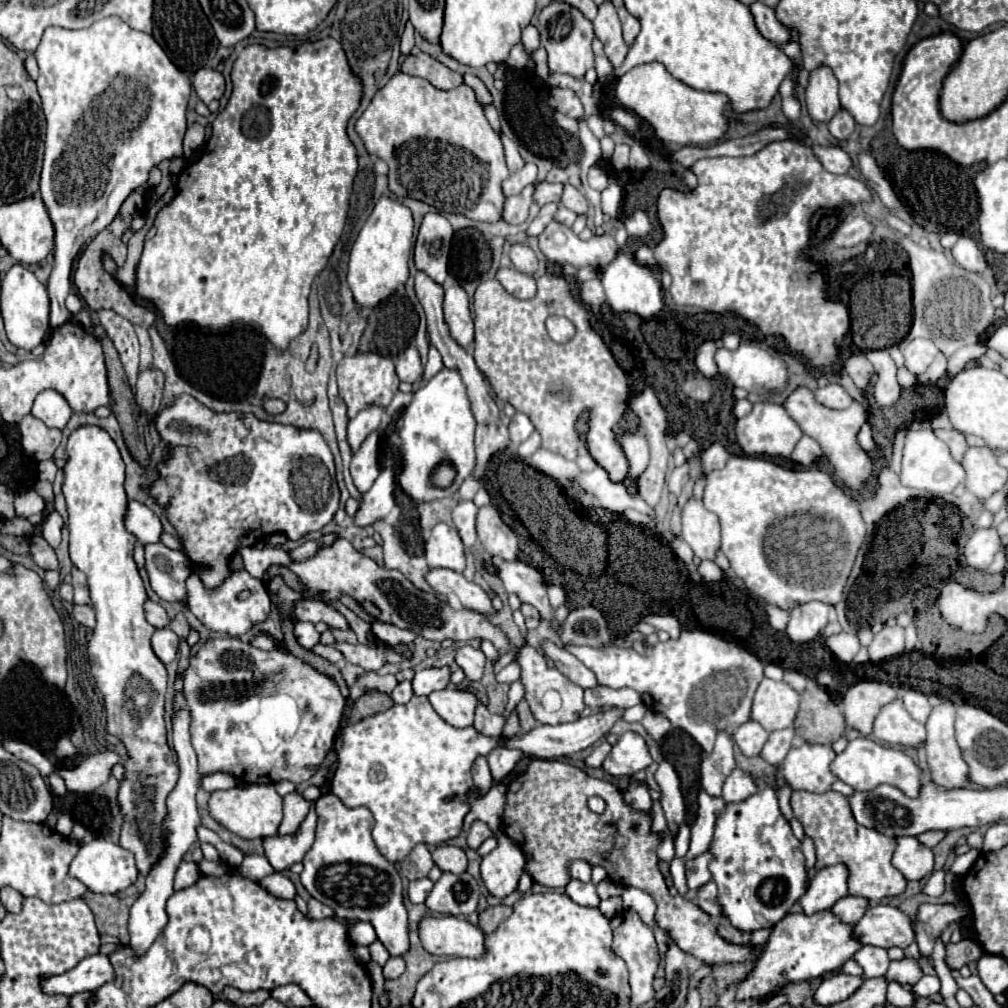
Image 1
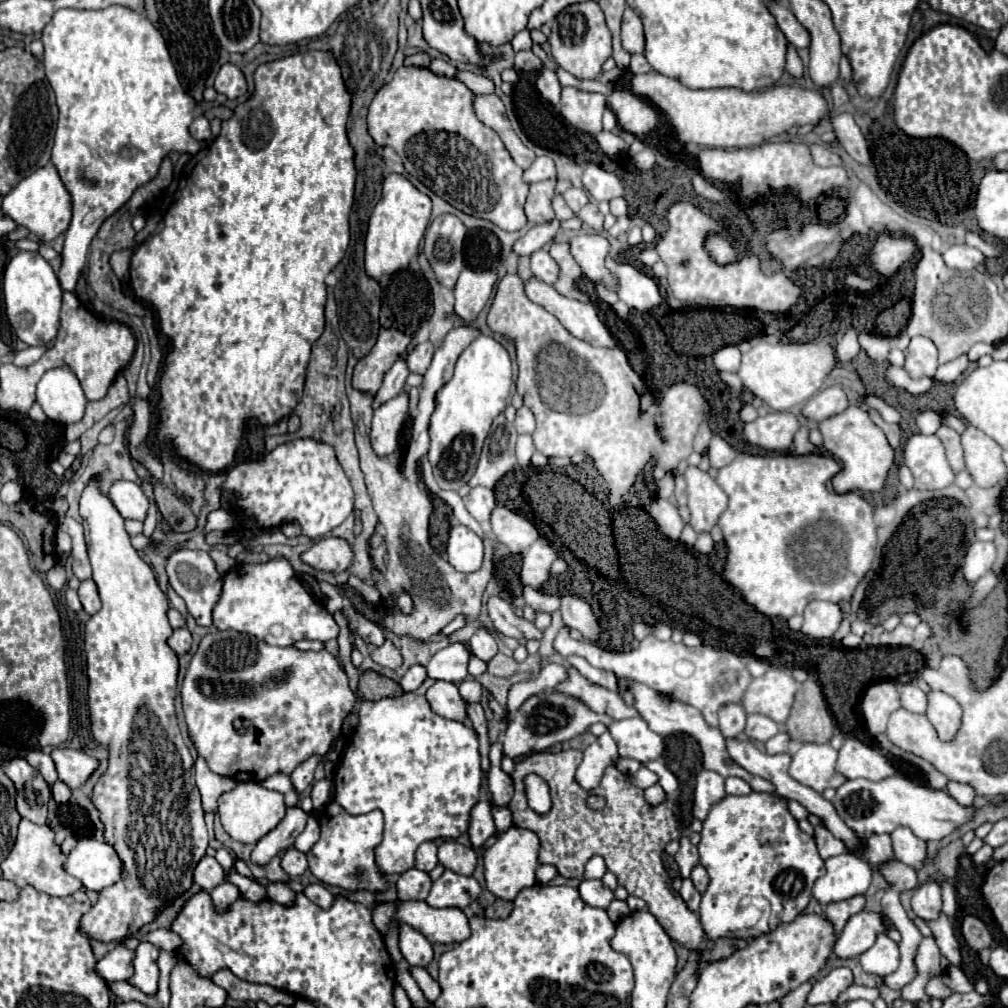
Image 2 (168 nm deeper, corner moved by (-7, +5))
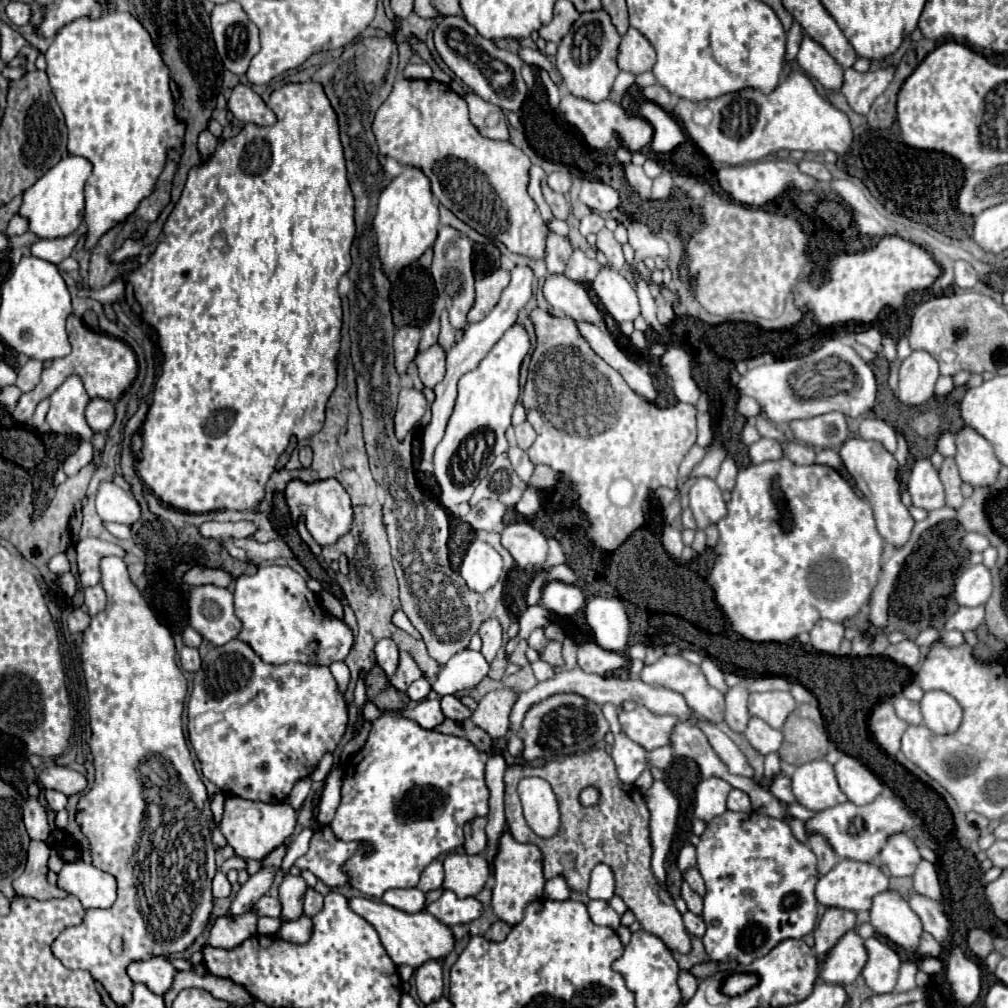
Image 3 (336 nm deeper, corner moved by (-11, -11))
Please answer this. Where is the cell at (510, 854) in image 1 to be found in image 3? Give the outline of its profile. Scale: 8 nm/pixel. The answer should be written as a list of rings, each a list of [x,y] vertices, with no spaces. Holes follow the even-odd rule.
[[[509,832],[501,836],[499,854],[495,858],[495,870],[493,870],[495,886],[493,886],[493,912],[507,922],[509,926],[517,926],[523,920],[523,910],[529,902],[543,898],[543,856],[537,846],[533,844],[521,844],[513,840]]]

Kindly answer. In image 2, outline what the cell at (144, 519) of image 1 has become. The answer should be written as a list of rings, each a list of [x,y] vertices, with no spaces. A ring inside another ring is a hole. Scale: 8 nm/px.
[[[119,480],[111,486],[109,498],[111,498],[111,502],[115,504],[115,508],[119,510],[119,514],[123,518],[145,522],[147,510],[149,510],[149,500],[143,494],[141,486],[137,486],[135,482]]]

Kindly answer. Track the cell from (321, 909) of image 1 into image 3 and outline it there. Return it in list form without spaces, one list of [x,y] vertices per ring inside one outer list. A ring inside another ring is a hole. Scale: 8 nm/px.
[[[307,888],[307,892],[305,892],[305,904],[303,904],[305,914],[307,916],[315,916],[321,908],[323,908],[323,896],[317,890]]]

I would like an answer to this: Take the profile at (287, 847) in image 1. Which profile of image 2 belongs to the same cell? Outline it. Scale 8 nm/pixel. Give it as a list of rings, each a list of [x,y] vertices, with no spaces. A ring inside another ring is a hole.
[[[287,848],[281,858],[281,866],[289,876],[301,876],[307,870],[307,856],[297,848]]]

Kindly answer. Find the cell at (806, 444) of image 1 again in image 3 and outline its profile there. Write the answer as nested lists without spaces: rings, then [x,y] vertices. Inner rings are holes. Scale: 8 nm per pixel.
[[[825,448],[825,450],[819,450],[817,452],[817,458],[815,458],[817,464],[825,464],[825,466],[831,466],[831,468],[837,468],[841,464],[841,458],[839,458],[839,452],[833,450],[833,448]]]

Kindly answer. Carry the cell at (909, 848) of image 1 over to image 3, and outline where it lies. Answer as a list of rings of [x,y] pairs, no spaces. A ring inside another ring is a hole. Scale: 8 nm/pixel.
[[[897,832],[893,836],[889,836],[889,840],[885,842],[885,848],[879,852],[877,858],[891,876],[911,876],[921,860],[919,850],[915,848],[913,840],[905,834],[905,832]]]

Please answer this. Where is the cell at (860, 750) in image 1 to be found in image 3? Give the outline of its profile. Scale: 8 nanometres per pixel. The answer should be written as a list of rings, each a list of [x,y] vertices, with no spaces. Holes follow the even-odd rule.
[[[847,754],[841,756],[833,768],[835,768],[839,788],[853,804],[867,804],[875,800],[883,790],[883,784],[875,778],[875,774],[869,772],[853,756],[847,756]]]

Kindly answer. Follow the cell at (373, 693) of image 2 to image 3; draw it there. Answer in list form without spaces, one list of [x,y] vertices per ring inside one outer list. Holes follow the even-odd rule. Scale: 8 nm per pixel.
[[[377,664],[369,670],[365,686],[367,686],[367,700],[371,700],[381,710],[403,710],[409,704],[409,696],[395,690],[389,684],[387,674]]]

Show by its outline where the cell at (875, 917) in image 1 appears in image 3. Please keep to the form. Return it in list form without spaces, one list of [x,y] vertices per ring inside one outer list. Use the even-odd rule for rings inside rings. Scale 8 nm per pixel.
[[[847,932],[819,964],[819,978],[831,984],[851,984],[861,974],[865,962],[867,952],[863,938],[855,932]]]

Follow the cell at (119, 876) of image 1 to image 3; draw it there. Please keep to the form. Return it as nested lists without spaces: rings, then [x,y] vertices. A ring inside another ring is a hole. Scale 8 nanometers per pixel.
[[[81,860],[63,864],[57,886],[79,898],[83,908],[109,908],[115,902],[115,878]]]

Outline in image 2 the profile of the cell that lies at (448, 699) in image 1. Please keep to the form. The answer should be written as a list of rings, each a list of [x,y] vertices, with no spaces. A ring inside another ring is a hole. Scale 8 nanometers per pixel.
[[[437,680],[427,690],[425,698],[429,700],[431,710],[437,712],[439,716],[459,720],[459,722],[467,720],[467,702],[461,698],[461,694],[453,682]]]

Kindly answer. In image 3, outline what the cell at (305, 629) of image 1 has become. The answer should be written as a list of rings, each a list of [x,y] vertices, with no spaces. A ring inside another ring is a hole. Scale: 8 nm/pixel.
[[[261,566],[253,576],[239,576],[235,586],[235,614],[243,622],[239,638],[269,664],[325,664],[345,660],[353,648],[351,628],[323,612],[317,594],[289,566]]]

